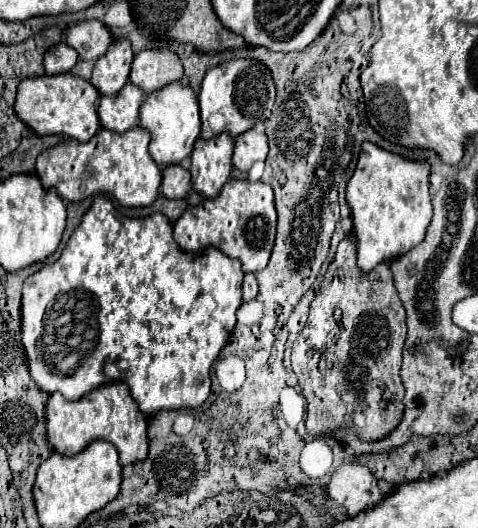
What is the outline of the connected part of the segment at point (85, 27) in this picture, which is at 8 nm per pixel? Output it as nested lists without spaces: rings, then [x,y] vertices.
[[[87,20],[83,24],[71,26],[67,32],[67,46],[73,46],[77,50],[79,60],[101,58],[107,52],[111,42],[113,36],[109,28],[97,20]]]

